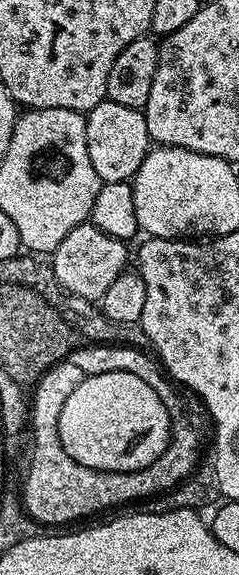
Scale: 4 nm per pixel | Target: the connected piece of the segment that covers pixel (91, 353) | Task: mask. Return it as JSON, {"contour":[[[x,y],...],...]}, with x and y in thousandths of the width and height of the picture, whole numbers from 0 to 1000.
{"contour":[[[372,600],[297,610],[289,626],[305,640],[322,640],[335,654],[423,647],[540,647],[590,654],[590,661],[619,664],[657,682],[657,689],[674,689],[674,703],[690,703],[690,717],[707,717],[728,755],[690,786],[674,786],[674,793],[611,814],[565,821],[456,821],[364,814],[356,809],[322,807],[255,772],[251,727],[255,710],[272,703],[264,692],[163,692],[163,683],[138,678],[121,704],[121,739],[134,751],[130,803],[88,842],[88,864],[100,887],[151,908],[197,918],[264,918],[276,917],[264,915],[276,908],[364,901],[377,894],[414,894],[427,887],[464,887],[477,880],[523,878],[527,873],[565,877],[590,866],[720,852],[728,845],[753,845],[820,823],[841,803],[833,755],[799,748],[799,727],[782,722],[762,696],[732,687],[736,673],[686,656],[653,624],[628,614],[536,600]]]}

